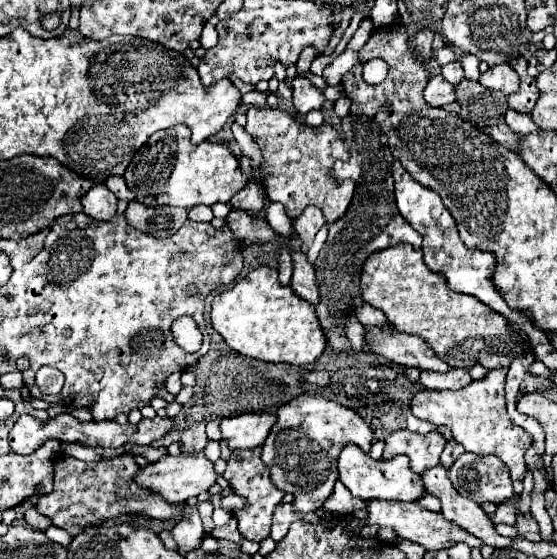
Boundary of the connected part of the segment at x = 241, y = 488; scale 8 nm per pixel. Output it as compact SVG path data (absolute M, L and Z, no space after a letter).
M261 448L233 450L233 454L231 454L229 462L227 462L227 470L225 470L225 480L231 484L233 492L239 494L241 498L245 498L245 506L241 510L233 512L233 516L237 520L237 528L239 528L243 538L253 540L253 542L261 542L261 540L265 540L269 536L275 506L285 496L281 490L273 488L273 484L269 480L269 468L265 468L265 464L261 464L259 454L261 454Z

